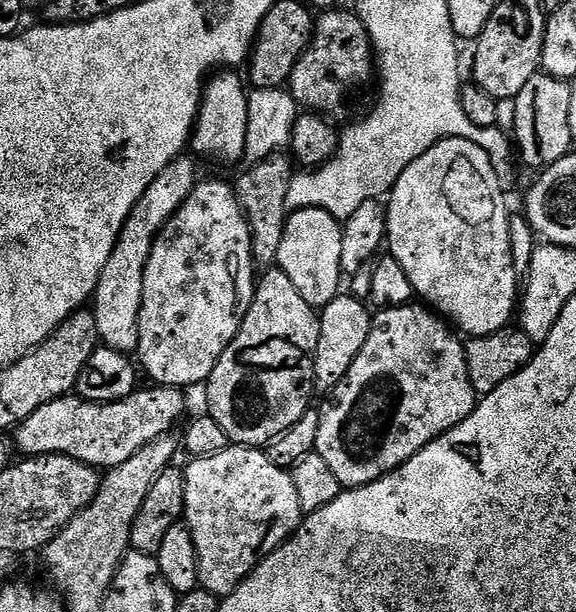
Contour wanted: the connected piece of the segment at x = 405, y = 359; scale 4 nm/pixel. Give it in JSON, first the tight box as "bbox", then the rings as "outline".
{"bbox":[315,305,477,488],"outline":[[[415,305],[389,306],[380,309],[372,317],[371,327],[369,328],[369,340],[365,340],[365,348],[361,348],[357,360],[353,360],[353,368],[349,368],[349,376],[345,376],[345,380],[341,380],[341,384],[337,384],[337,388],[330,391],[329,398],[331,398],[331,403],[325,408],[322,407],[319,415],[321,428],[317,428],[315,453],[321,456],[321,460],[328,462],[329,468],[333,468],[337,480],[344,488],[367,486],[371,482],[376,482],[378,478],[384,478],[385,475],[393,473],[397,468],[401,468],[401,464],[405,464],[410,458],[417,456],[417,452],[421,452],[421,448],[425,448],[430,442],[437,440],[445,432],[452,430],[457,424],[461,424],[461,420],[469,417],[476,408],[477,395],[473,384],[469,380],[467,352],[464,343],[462,341],[459,343],[455,339],[456,331],[438,313],[432,312],[422,305],[419,305],[420,307]]]}

